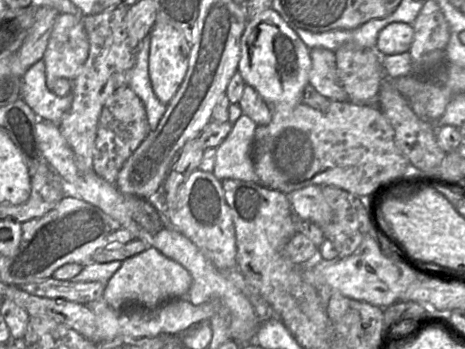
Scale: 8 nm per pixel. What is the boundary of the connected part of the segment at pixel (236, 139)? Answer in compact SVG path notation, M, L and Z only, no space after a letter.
M242 115L219 145L213 175L220 181L236 179L259 183L254 169L252 145L257 124Z

